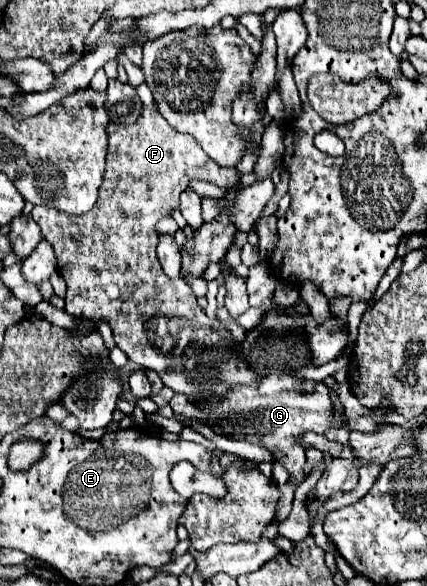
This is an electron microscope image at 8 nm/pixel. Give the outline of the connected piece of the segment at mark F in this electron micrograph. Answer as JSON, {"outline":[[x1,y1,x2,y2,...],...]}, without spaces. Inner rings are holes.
{"outline":[[143,83,137,87,137,93,143,101,141,115,137,123,133,125,109,125,109,149,107,149,107,167,103,175,103,183,99,187,99,199,91,211,85,215,63,215,57,209,47,209,47,207,33,207,33,219,41,227,43,237,53,245,57,263,59,263,59,273,67,281,67,295,65,295,65,311,77,317,87,317,95,320,105,320,115,335,117,347,133,359,137,365,145,369,153,369,159,373,163,383,171,387,175,393,185,393,189,401,197,397,207,397,207,395,221,395,225,389,231,385,257,385,261,379,253,371,247,369,247,365,238,363,240,358,238,352,232,348,225,349,231,355,237,357,237,363,229,363,229,367,221,367,209,383,205,383,205,375,201,375,201,367,189,375,189,347,181,347,177,339,169,339,173,331,189,331,189,299,197,299,193,289,183,281,183,279,169,279,165,277,155,249,161,239,161,233,155,229,157,221,163,217,171,217,173,211,179,207,179,193,189,187,193,179,209,181,221,189,231,189,239,179,241,173,235,167,221,167,205,151,201,145,187,133,175,131,159,113,155,99,149,91,149,87]]}

